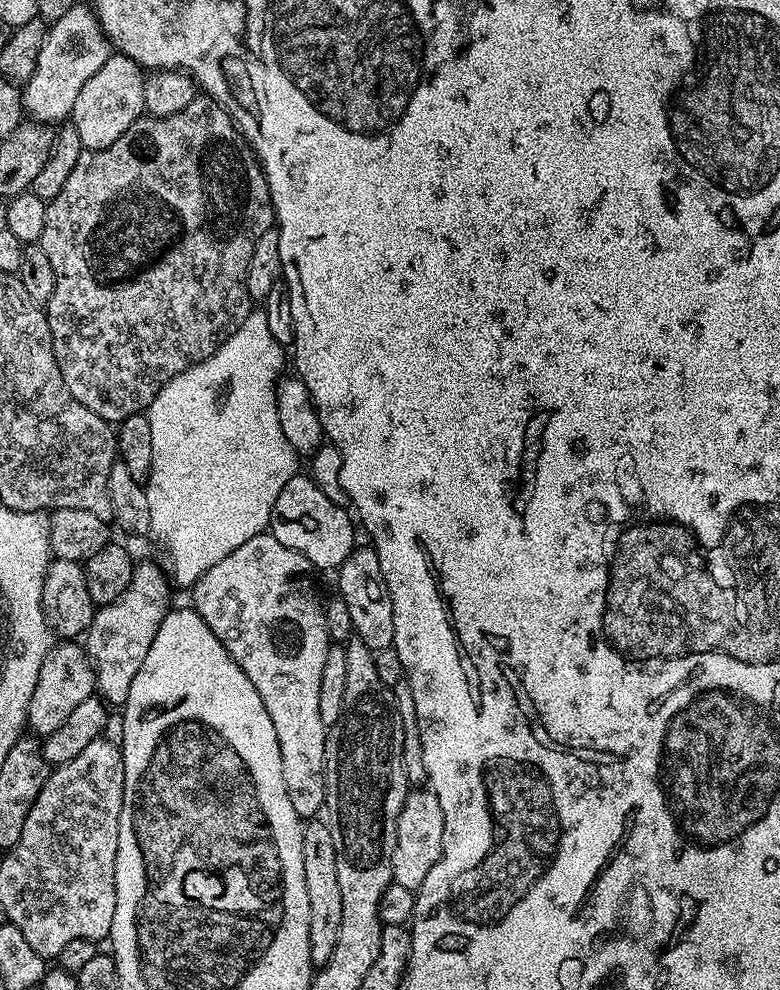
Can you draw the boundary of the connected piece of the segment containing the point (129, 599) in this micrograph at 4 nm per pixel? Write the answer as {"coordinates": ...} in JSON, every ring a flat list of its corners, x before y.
{"coordinates":[[144,560,132,569,130,586,114,602,99,605,93,611,92,625,87,630,86,651,96,669,96,692,109,705,122,706,130,694,130,682,134,674,142,670,146,654,150,651,150,642,158,634,162,618,170,611,168,604,170,580,159,563,151,564]]}

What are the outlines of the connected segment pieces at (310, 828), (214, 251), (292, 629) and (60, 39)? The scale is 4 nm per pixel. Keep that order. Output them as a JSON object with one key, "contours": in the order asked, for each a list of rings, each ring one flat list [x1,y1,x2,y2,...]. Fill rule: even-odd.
{"contours":[[[312,818,304,824,302,870,306,870,306,898,310,898,310,958,313,965,323,966,340,943,342,928,342,889,338,887,338,854,334,854,334,834,323,819]],[[197,94,185,109,178,110,177,113,169,116,145,114,132,123,130,130,126,130,126,134,122,134,122,138,118,138,118,142,114,142,102,150,84,151,74,165,74,171,70,174,70,179,66,181,66,186,62,186,61,192,54,199,47,201,47,206,46,226,42,226,42,234,38,243,42,246,42,250,46,250,46,258,50,258,50,266,54,266,54,278,56,279,54,294,50,294,46,305,54,358,58,362,58,370,62,370,62,378,64,379,66,390,70,390,70,394,74,394,74,398,78,398,78,402,82,402,82,406,86,406,86,410,94,410,94,414,98,414,98,418,109,422,119,422,143,413,148,405,151,404,152,399,160,393,162,386,166,382,170,382,175,376,185,372,187,368,192,368,195,364,200,364,203,360,215,354,235,334,238,326,248,316,248,313,253,311,254,302,250,299,246,290,246,270,250,266,250,254,254,254,254,242,258,242,258,238,262,238,262,234,273,227,272,199,270,198,268,183,264,177,263,170,260,168,260,162,257,160,255,152,252,151,247,139,242,135,237,121,229,116,228,111,217,104,213,97,207,94]],[[261,534,242,542,234,554,226,554,218,566,210,566,202,578,190,589,191,607,214,630,218,642,226,646,230,658,238,662,242,674,254,682,270,722,274,722,274,734,278,734,278,746,282,754,282,778,286,778,286,790,290,794,290,803,301,818,312,818,316,811,324,808,324,745,326,727,318,710,319,687,322,672,330,645,328,627,324,617,322,600,308,589,308,580,304,576,313,575,312,563,298,550,282,546,278,538,271,534]],[[76,3,66,10,66,14,62,14,62,18,51,21,44,33,34,74,22,88,25,113,36,122,67,121,78,99,78,90,82,90,82,86,86,86,86,82,98,74,109,54,108,37,100,29,100,19,96,17,95,11,87,3]]]}

